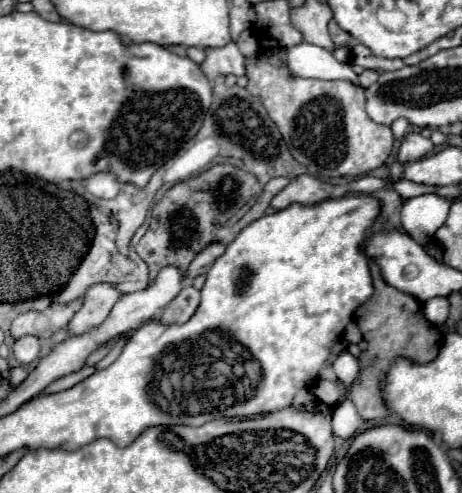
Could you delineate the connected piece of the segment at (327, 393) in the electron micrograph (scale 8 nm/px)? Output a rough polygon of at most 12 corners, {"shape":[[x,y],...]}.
{"shape":[[320,381],[314,395],[320,401],[336,405],[346,391],[342,383]]}

